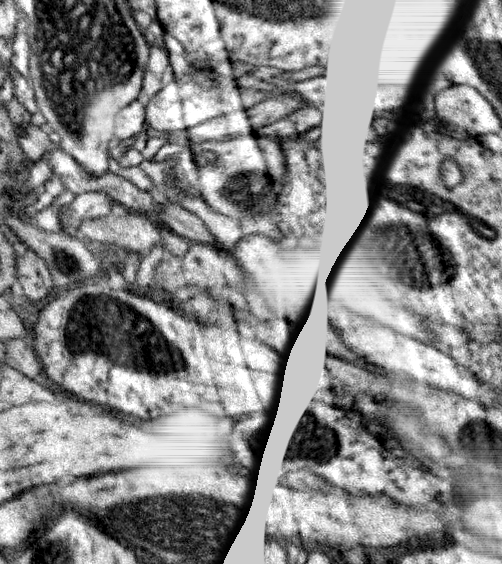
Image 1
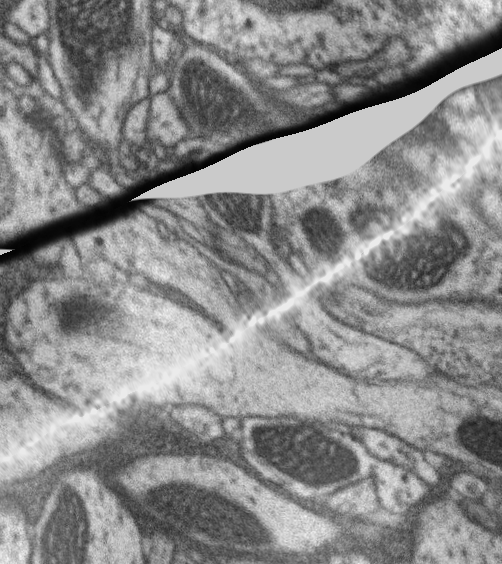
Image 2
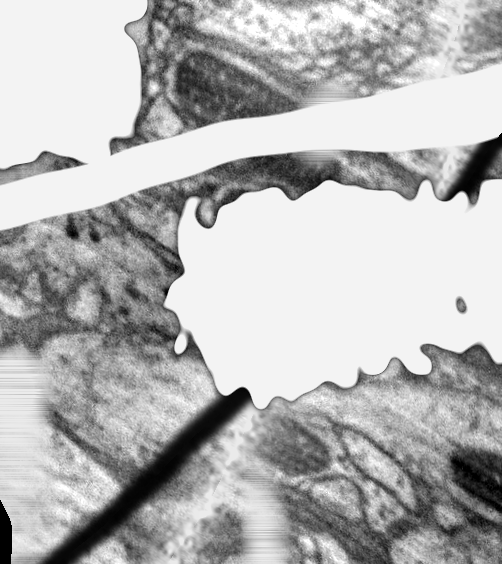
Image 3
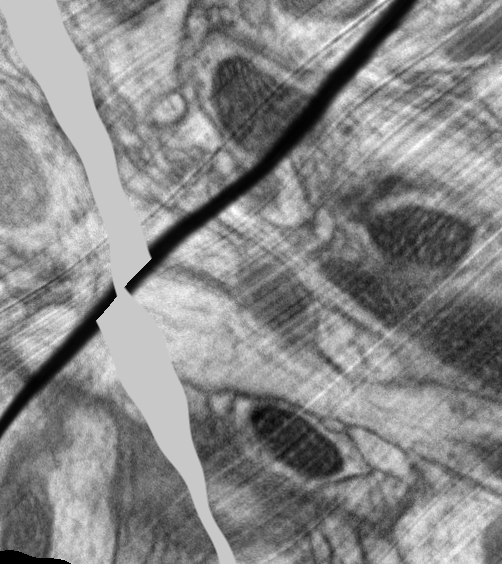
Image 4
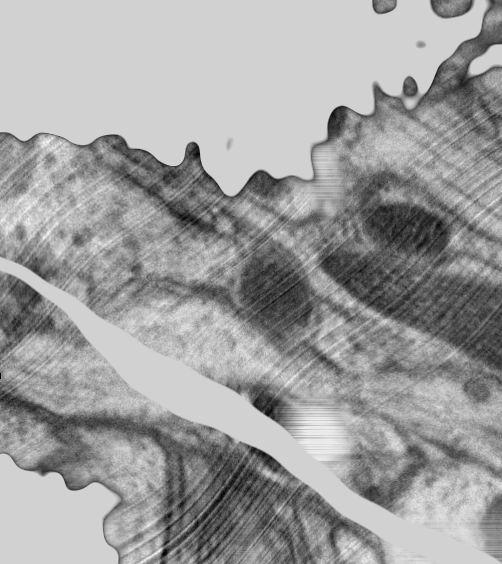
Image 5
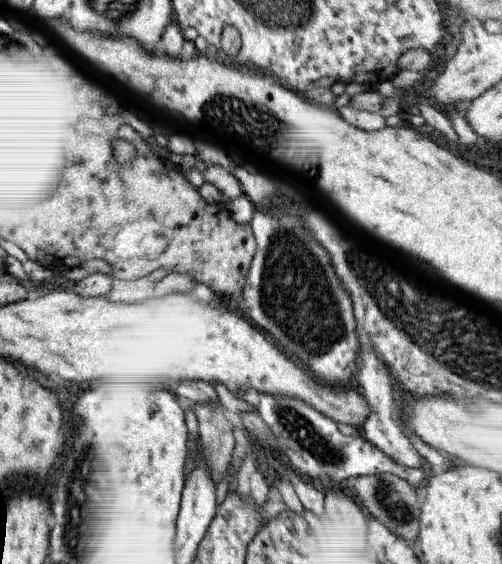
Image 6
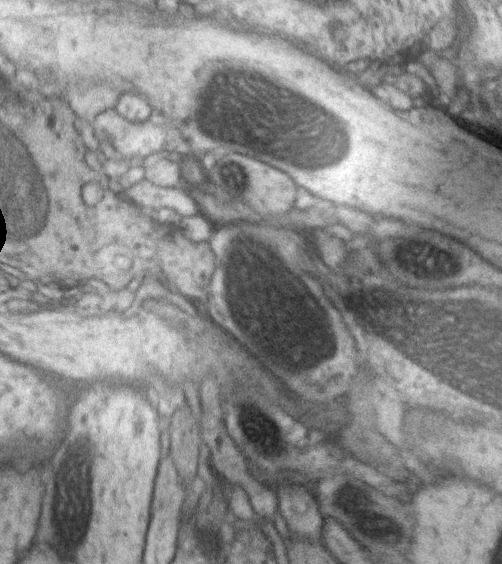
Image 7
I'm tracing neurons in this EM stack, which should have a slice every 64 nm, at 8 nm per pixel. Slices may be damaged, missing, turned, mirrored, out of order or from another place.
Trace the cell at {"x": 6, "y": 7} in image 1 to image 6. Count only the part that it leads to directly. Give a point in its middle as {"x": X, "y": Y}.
{"x": 50, "y": 2}

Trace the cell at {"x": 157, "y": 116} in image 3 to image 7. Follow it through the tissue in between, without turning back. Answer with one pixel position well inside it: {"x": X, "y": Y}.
{"x": 130, "y": 140}

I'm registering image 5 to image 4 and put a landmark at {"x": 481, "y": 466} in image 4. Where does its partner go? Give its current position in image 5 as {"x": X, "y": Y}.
{"x": 488, "y": 449}

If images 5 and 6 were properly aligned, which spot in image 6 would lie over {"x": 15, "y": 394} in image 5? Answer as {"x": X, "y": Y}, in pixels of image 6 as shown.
{"x": 28, "y": 353}

